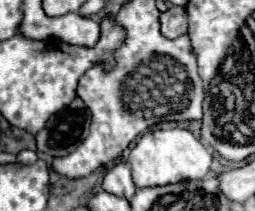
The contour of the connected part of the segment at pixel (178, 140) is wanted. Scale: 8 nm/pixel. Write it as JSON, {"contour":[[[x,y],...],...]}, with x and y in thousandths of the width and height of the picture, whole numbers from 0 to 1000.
{"contour":[[[718,607],[576,626],[506,730],[522,863],[545,891],[655,882],[694,872],[710,853],[788,853],[812,834],[827,758],[835,758],[827,720],[741,616]]]}

